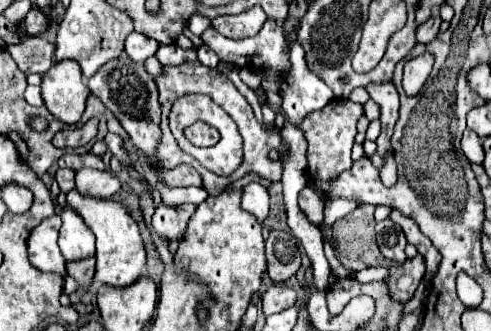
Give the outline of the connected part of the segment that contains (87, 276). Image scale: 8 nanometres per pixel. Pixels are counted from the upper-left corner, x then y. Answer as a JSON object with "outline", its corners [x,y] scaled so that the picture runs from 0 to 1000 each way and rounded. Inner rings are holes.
{"outline":[[[189,776],[173,782],[173,789],[145,789],[145,795],[132,795],[136,801],[136,831],[145,831],[161,873],[181,873],[185,855],[189,855],[189,831],[193,831],[193,795],[189,795]]]}

